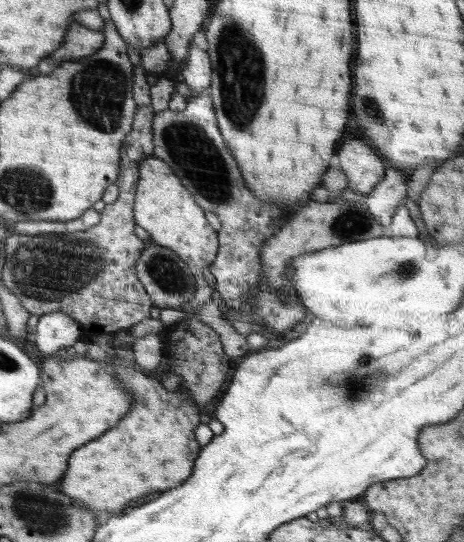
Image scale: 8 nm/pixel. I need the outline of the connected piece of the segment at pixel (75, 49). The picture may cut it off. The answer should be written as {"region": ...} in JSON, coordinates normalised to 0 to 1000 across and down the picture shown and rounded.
{"region":[[[155,39],[136,81],[106,105],[86,113],[80,129],[91,138],[114,135],[114,129],[138,114],[205,100],[220,89],[226,74],[228,65],[220,57],[196,55],[194,50]]]}

